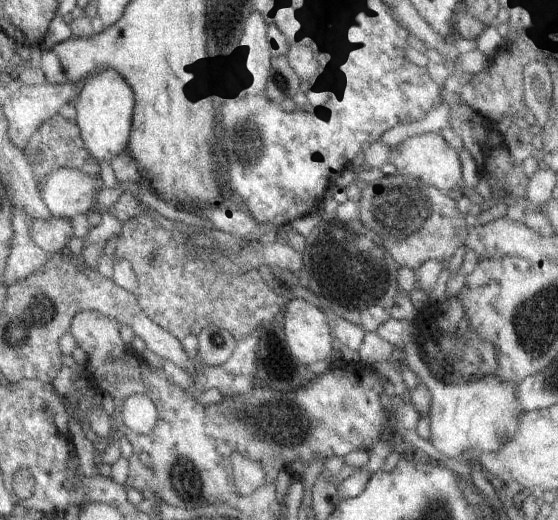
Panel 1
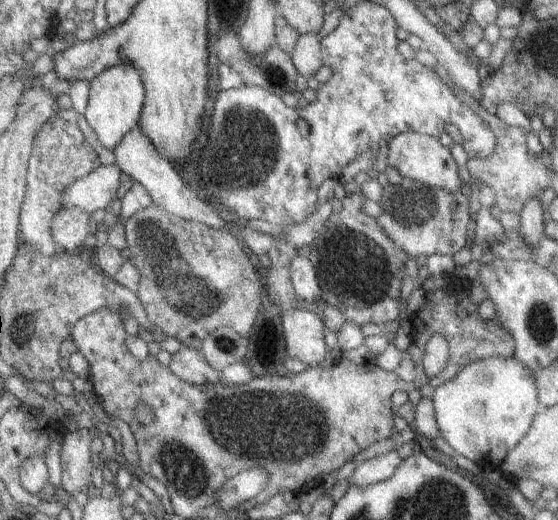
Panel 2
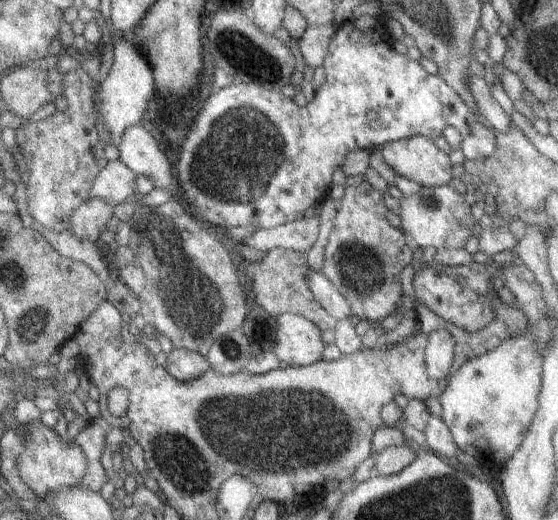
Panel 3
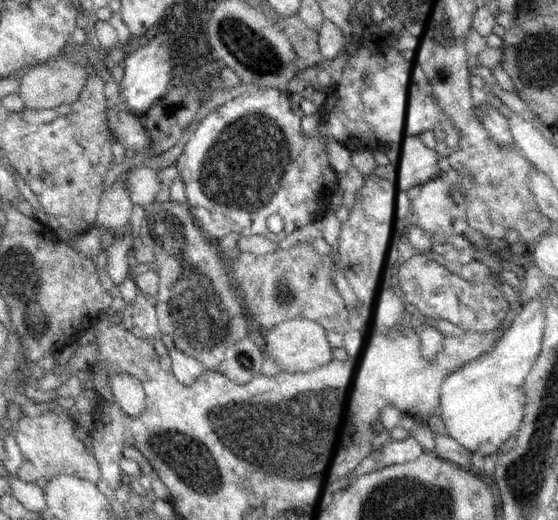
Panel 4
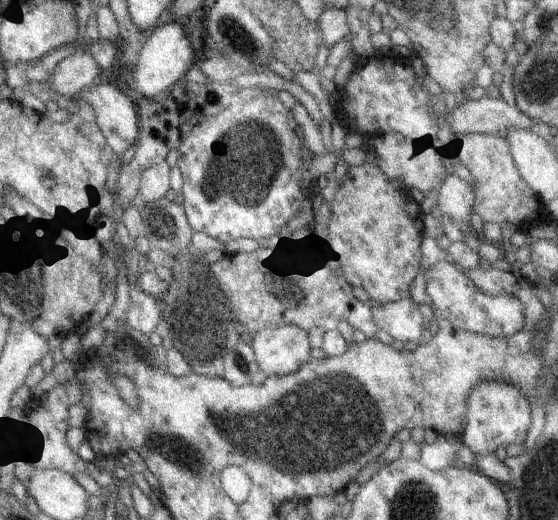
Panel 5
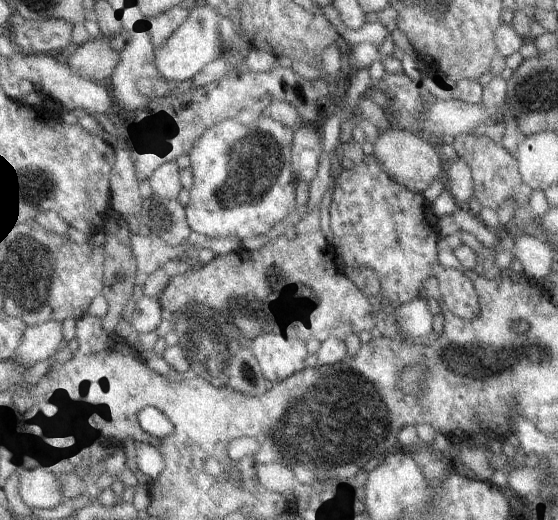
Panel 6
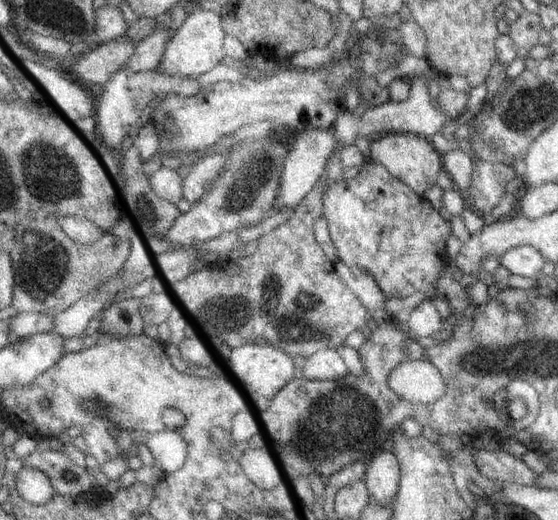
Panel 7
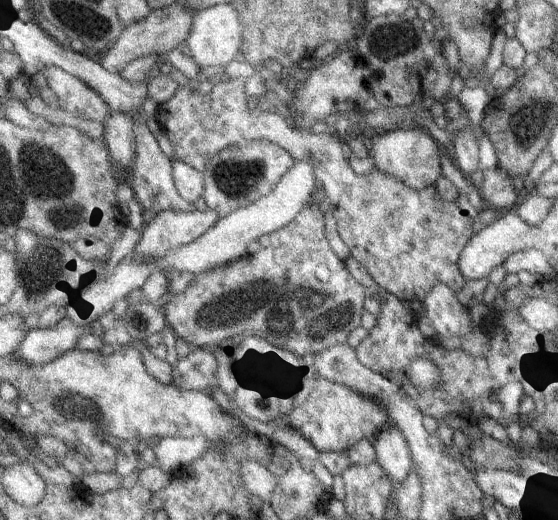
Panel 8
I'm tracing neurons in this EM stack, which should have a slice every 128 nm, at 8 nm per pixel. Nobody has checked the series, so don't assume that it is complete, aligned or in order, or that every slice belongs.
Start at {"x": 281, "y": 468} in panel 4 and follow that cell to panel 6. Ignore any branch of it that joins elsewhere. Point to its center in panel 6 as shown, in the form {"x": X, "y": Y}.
{"x": 326, "y": 423}

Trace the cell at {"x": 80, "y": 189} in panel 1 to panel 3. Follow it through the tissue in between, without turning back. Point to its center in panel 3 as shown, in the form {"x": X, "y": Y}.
{"x": 115, "y": 185}

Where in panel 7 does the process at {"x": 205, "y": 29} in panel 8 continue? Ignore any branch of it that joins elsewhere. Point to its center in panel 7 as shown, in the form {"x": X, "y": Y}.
{"x": 197, "y": 48}

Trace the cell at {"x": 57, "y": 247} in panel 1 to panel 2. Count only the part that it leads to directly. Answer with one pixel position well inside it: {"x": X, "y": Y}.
{"x": 71, "y": 229}

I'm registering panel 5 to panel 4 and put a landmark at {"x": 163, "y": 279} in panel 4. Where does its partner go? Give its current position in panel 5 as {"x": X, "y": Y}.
{"x": 159, "y": 278}

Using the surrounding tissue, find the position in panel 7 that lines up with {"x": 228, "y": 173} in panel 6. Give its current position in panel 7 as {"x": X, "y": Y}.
{"x": 221, "y": 178}

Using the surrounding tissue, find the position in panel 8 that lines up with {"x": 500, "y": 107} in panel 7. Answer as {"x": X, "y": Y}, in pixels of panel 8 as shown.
{"x": 504, "y": 104}

